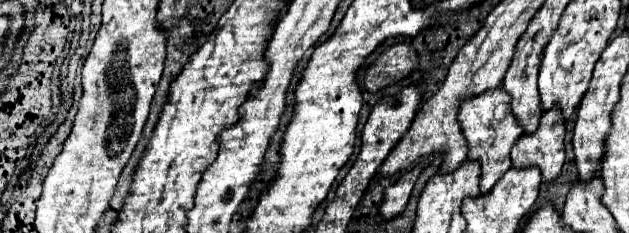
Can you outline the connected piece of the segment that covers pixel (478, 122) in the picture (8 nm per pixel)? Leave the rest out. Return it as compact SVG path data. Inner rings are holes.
M501 88L483 92L479 96L469 98L463 102L459 110L459 122L465 134L465 140L469 144L467 160L477 160L481 164L481 178L479 178L479 190L481 194L491 192L491 188L503 178L503 174L511 168L509 152L517 138L523 134L523 128L515 124L515 116L511 116L511 106L507 100L507 92Z

